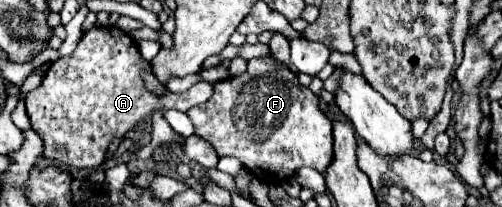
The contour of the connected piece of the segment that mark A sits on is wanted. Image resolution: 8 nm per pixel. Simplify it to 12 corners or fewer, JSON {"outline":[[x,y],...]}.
{"outline":[[115,26],[91,28],[27,94],[43,156],[99,168],[161,108],[211,98],[145,88],[153,66]]}

